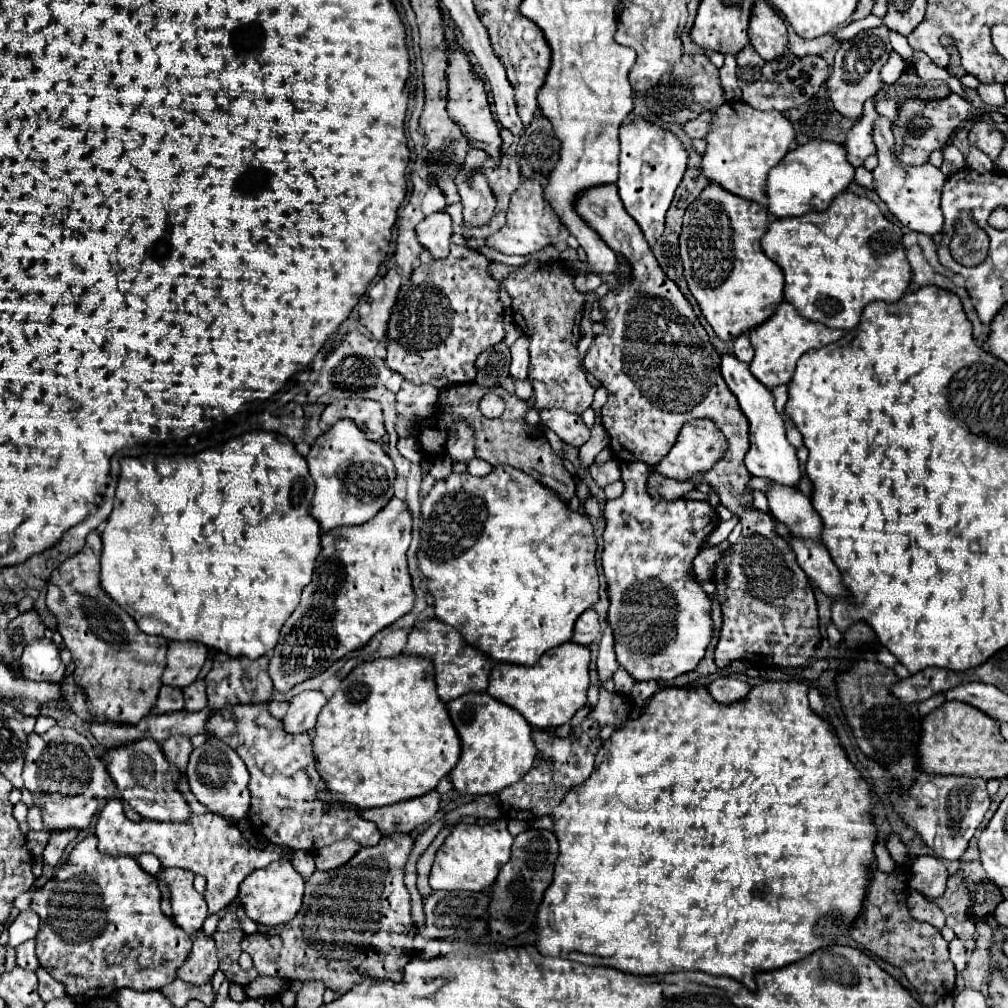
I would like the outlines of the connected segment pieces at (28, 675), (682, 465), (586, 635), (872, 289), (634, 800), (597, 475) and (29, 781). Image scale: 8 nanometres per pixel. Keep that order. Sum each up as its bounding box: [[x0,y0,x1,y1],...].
[[21,639,65,685],[655,419,725,481],[573,609,601,645],[761,191,911,329],[535,681,875,991],[589,461,621,487],[23,727,115,831]]

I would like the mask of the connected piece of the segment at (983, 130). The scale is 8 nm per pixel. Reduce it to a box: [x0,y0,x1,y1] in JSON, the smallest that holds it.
[969,121,1005,161]

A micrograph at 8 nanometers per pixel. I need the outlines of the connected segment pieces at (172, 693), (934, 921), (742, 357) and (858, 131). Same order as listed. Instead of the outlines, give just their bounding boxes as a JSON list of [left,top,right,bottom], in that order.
[[151,685,183,715],[907,891,945,929],[735,335,753,363],[845,97,877,167]]

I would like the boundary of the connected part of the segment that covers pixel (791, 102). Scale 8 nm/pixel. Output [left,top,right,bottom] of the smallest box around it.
[737,47,829,111]

